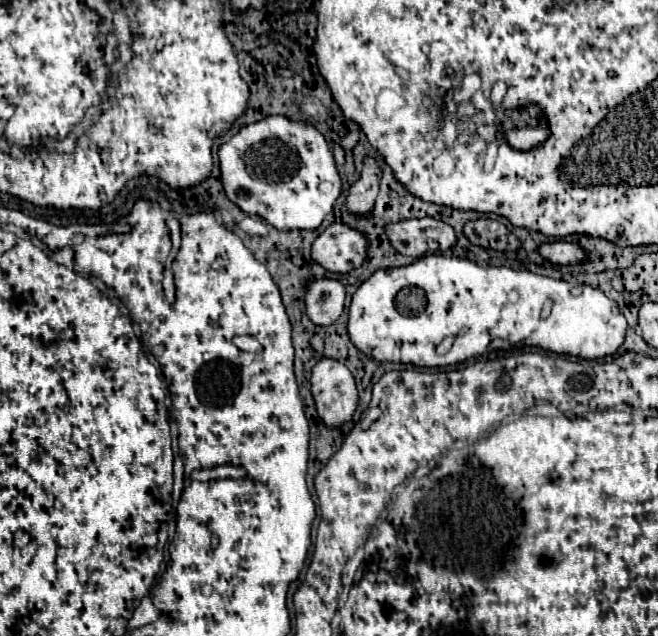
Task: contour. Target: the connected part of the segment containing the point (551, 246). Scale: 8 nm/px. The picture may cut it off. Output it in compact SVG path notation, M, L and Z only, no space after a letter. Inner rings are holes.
M568 241L544 243L538 247L538 253L554 265L570 265L570 263L580 263L584 259L584 251Z

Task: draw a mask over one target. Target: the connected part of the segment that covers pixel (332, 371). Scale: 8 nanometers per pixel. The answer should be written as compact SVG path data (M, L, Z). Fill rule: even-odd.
M320 359L312 369L312 397L326 425L338 427L352 419L358 391L350 371L336 359Z

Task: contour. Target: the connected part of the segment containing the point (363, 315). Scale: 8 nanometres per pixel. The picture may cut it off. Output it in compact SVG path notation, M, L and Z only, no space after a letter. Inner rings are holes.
M424 255L406 267L378 269L354 293L350 303L348 333L350 341L378 361L409 363L416 367L446 367L482 355L490 341L500 337L512 345L542 347L558 355L574 355L580 359L602 359L614 355L624 343L628 323L616 301L590 285L566 283L530 271L514 271L510 267L482 267L474 261L444 255ZM552 299L548 317L542 317L544 303ZM444 341L452 341L450 347Z

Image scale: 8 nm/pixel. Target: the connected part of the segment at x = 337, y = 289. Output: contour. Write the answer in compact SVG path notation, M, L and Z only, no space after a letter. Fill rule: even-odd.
M316 279L306 291L306 313L312 323L326 327L344 311L346 289L336 279Z

